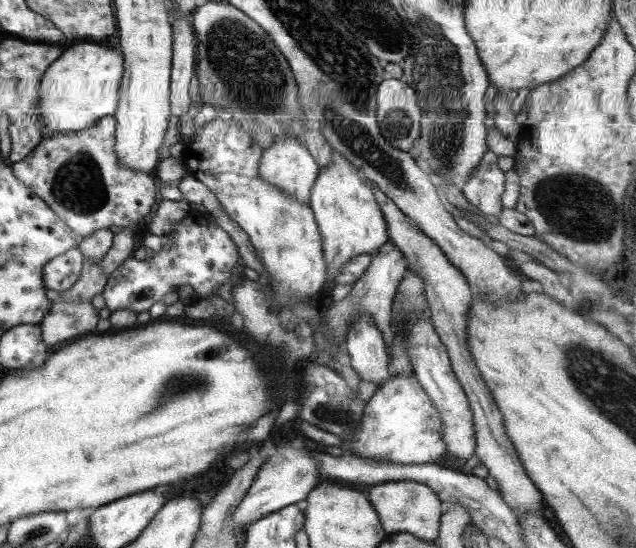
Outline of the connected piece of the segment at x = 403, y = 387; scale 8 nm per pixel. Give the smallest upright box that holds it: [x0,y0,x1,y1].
[345,376,448,465]

